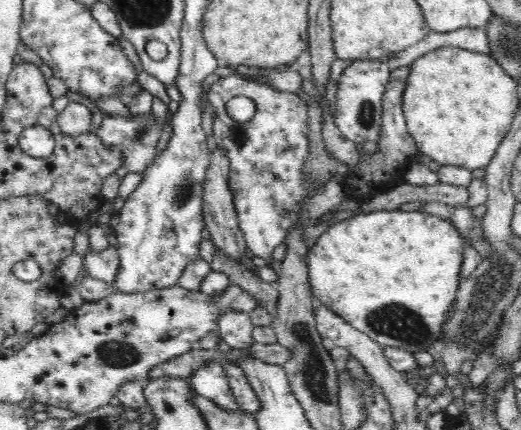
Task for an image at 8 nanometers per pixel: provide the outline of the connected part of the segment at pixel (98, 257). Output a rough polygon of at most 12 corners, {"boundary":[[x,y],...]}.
{"boundary":[[117,246],[83,255],[79,281],[100,279],[114,284],[119,271]]}

